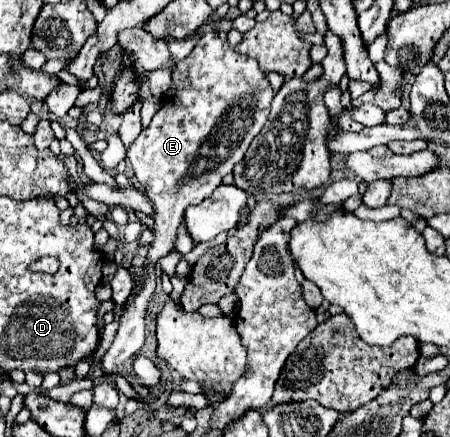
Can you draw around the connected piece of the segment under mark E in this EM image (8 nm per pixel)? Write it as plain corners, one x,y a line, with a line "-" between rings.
216,32
204,34
194,50
172,70
172,86
162,96
162,108
128,148
128,160
134,174
144,186
144,194
154,202
152,220
156,222
156,230
146,258
148,278
120,318
116,338
102,358
102,370
116,372
124,360
132,358
142,348
146,334
146,306
156,286
156,262
174,250
176,230
184,222
184,210
190,204
200,204
208,198
214,188
222,184
222,178
244,158
250,142
266,124
272,98
274,90
266,74
260,72
256,60
234,52
234,48
228,42
222,42

